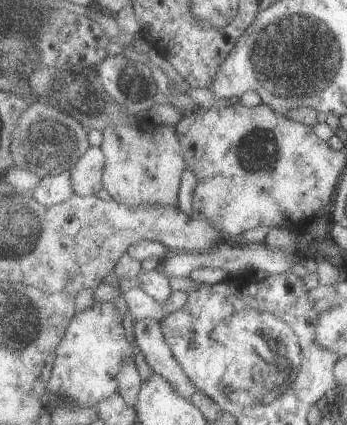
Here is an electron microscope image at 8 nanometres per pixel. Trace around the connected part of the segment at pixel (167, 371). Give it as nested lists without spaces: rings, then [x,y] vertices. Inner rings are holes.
[[[149,319],[135,326],[137,342],[147,358],[147,363],[158,373],[166,376],[167,380],[178,388],[178,392],[192,400],[199,388],[175,358],[172,346],[167,342],[162,322]]]

